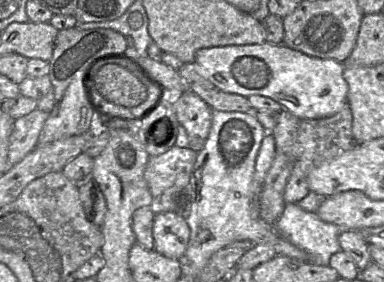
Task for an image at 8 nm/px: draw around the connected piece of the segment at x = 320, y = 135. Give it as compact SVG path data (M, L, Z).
M347 103L336 114L324 118L300 118L287 110L279 113L277 124L271 132L275 140L276 153L286 154L293 157L295 161L284 189L286 204L297 203L309 194L311 190L308 174L312 169L356 146L352 134L352 120L352 111Z

